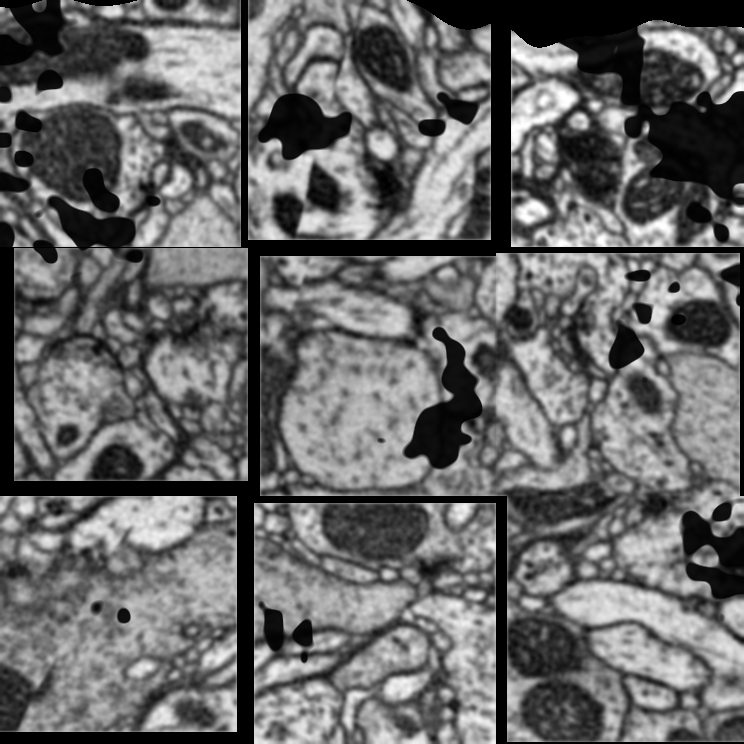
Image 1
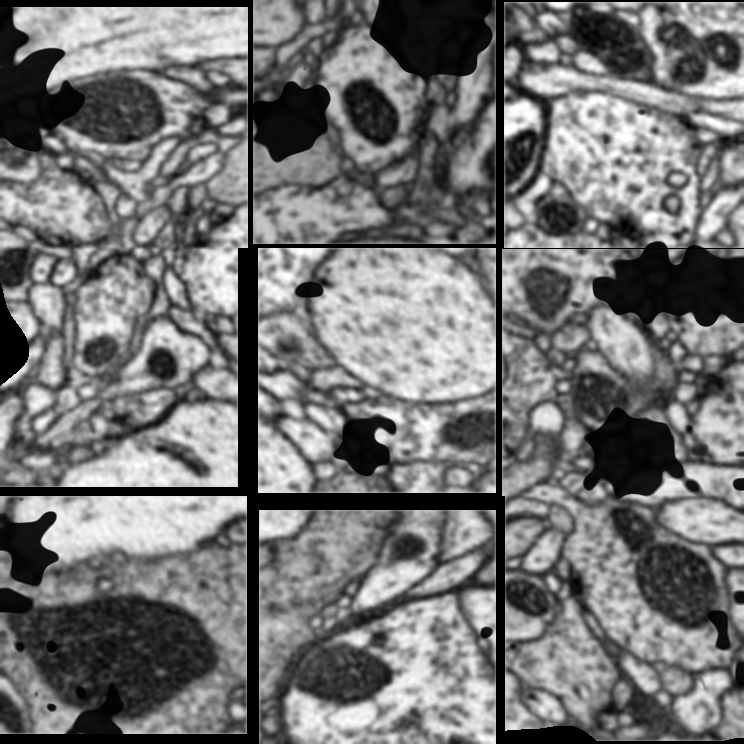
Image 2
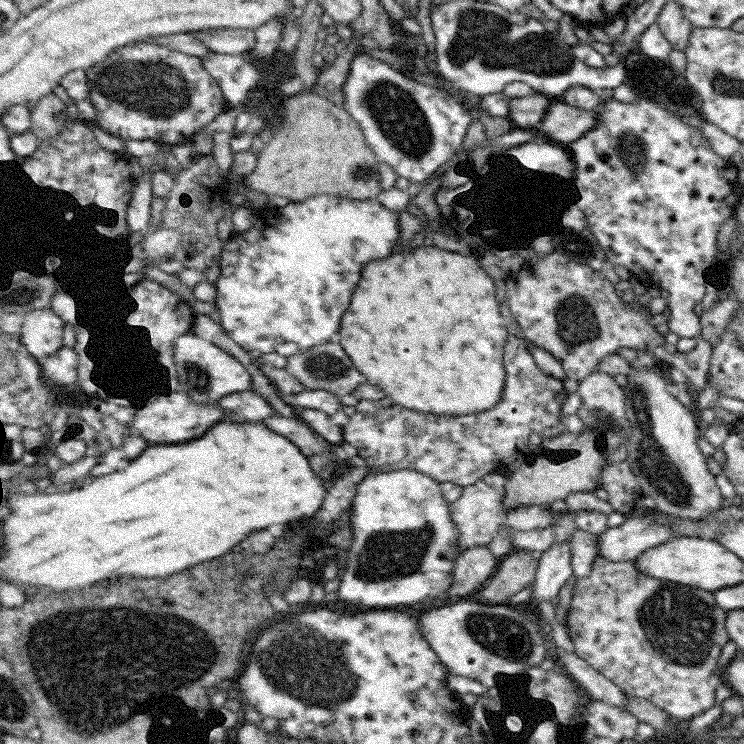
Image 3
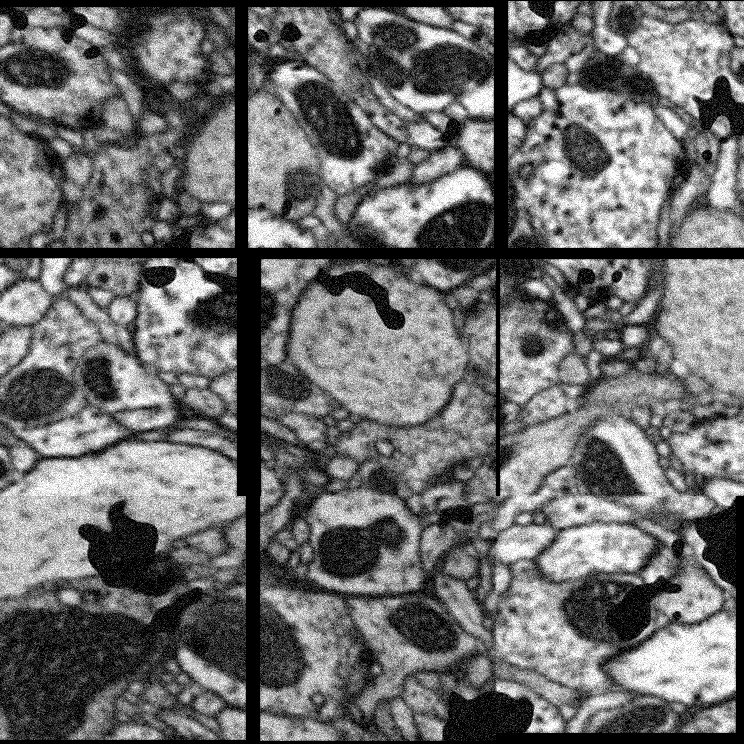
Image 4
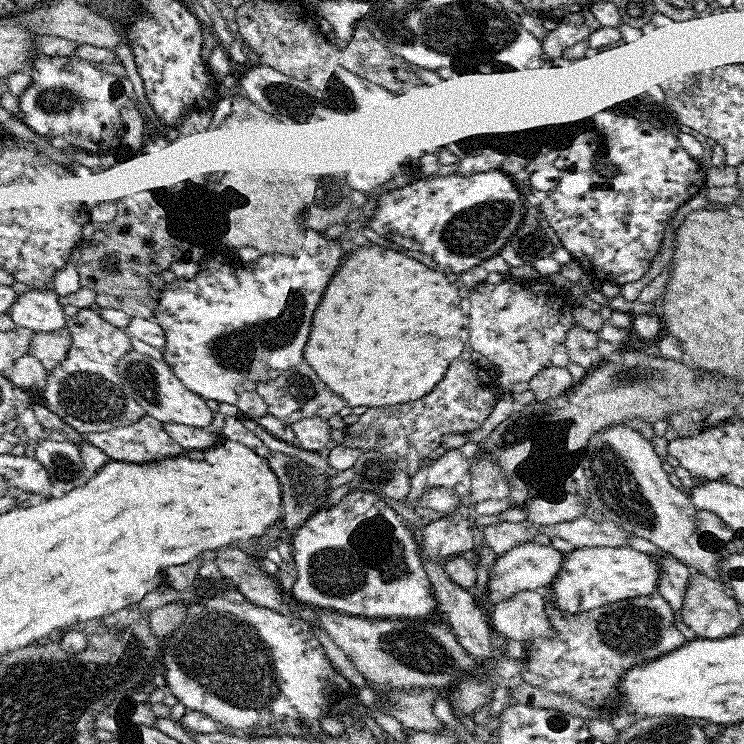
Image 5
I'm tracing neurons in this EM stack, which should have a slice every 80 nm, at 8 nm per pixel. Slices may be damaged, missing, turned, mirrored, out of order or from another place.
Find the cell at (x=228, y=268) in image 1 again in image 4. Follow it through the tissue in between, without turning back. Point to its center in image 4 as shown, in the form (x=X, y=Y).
(x=262, y=155)

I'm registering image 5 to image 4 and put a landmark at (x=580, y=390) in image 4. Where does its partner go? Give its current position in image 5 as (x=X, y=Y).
(x=586, y=376)

